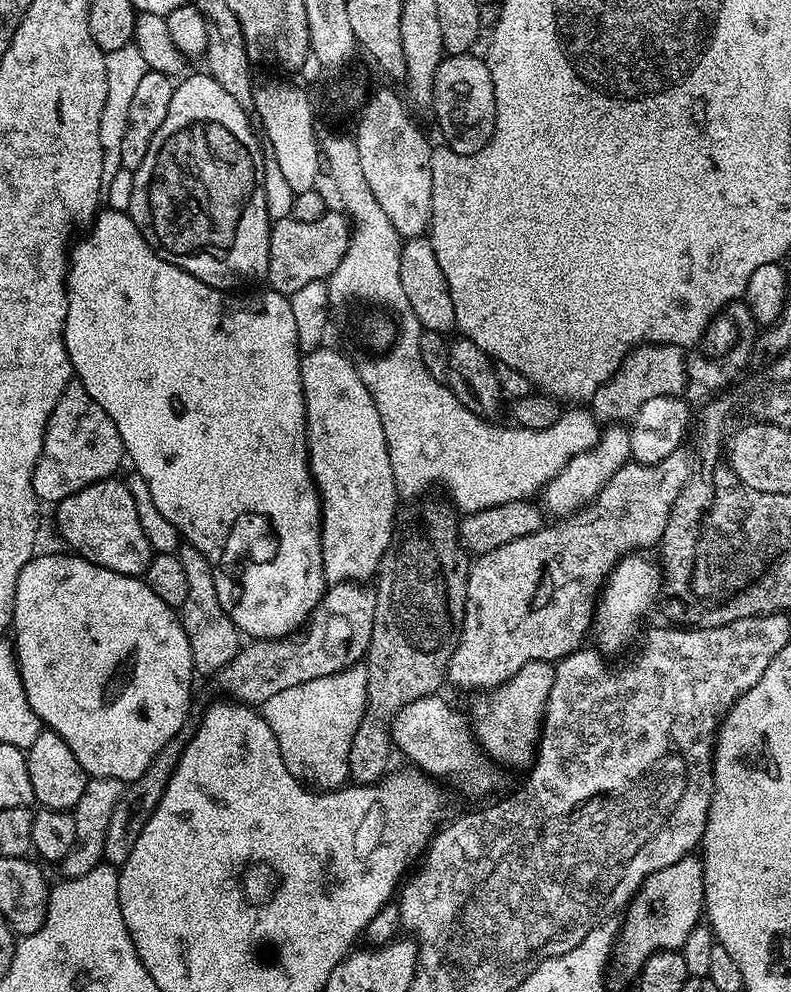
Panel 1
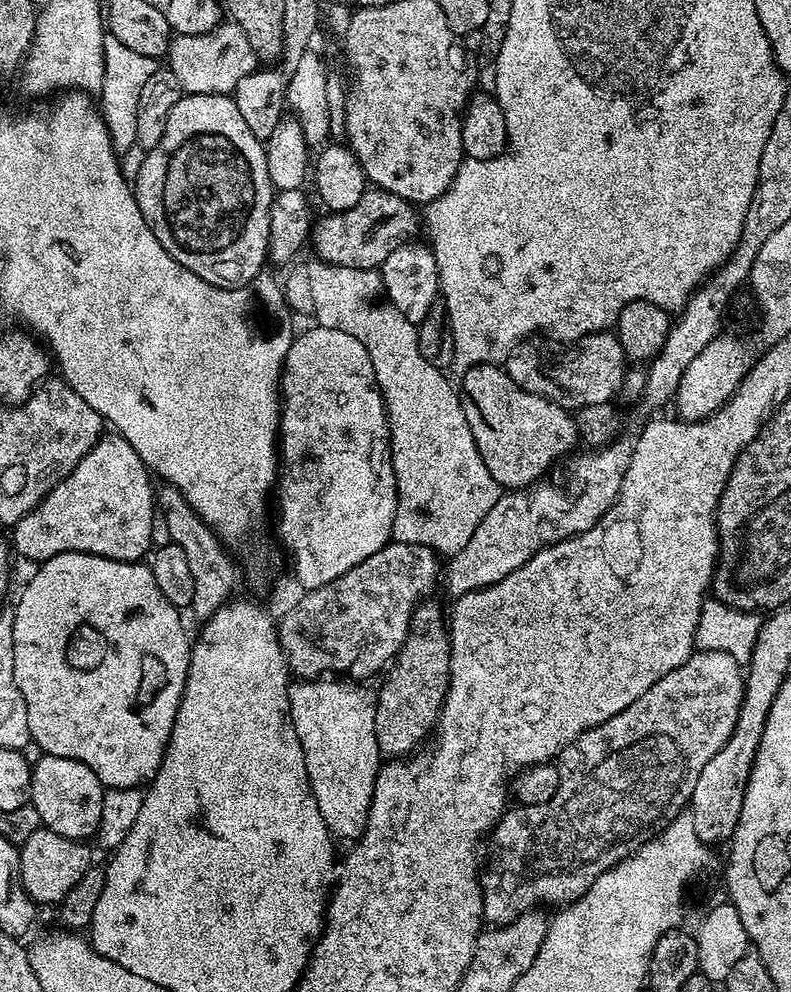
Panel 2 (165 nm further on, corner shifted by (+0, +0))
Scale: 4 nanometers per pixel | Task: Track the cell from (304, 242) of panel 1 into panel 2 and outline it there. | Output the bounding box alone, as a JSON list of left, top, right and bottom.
[310,186,418,269]

